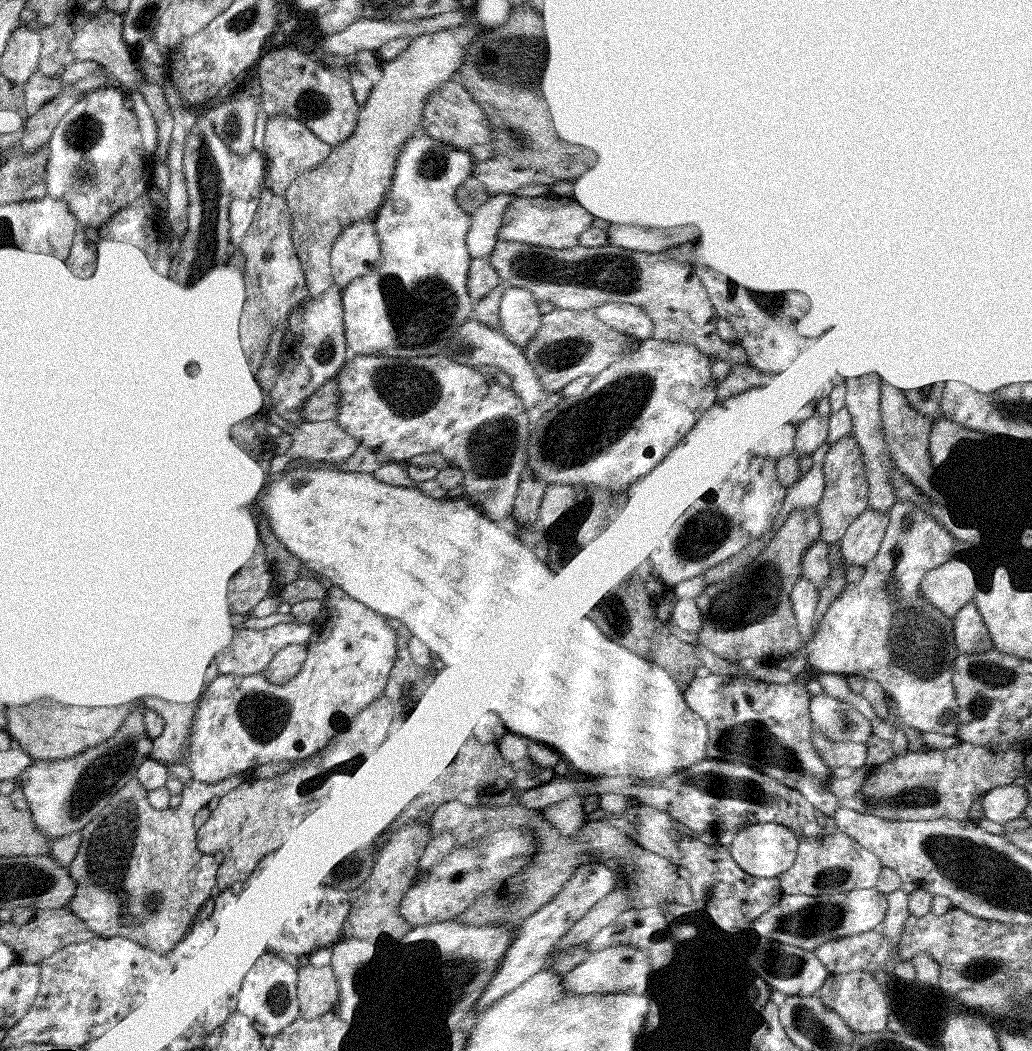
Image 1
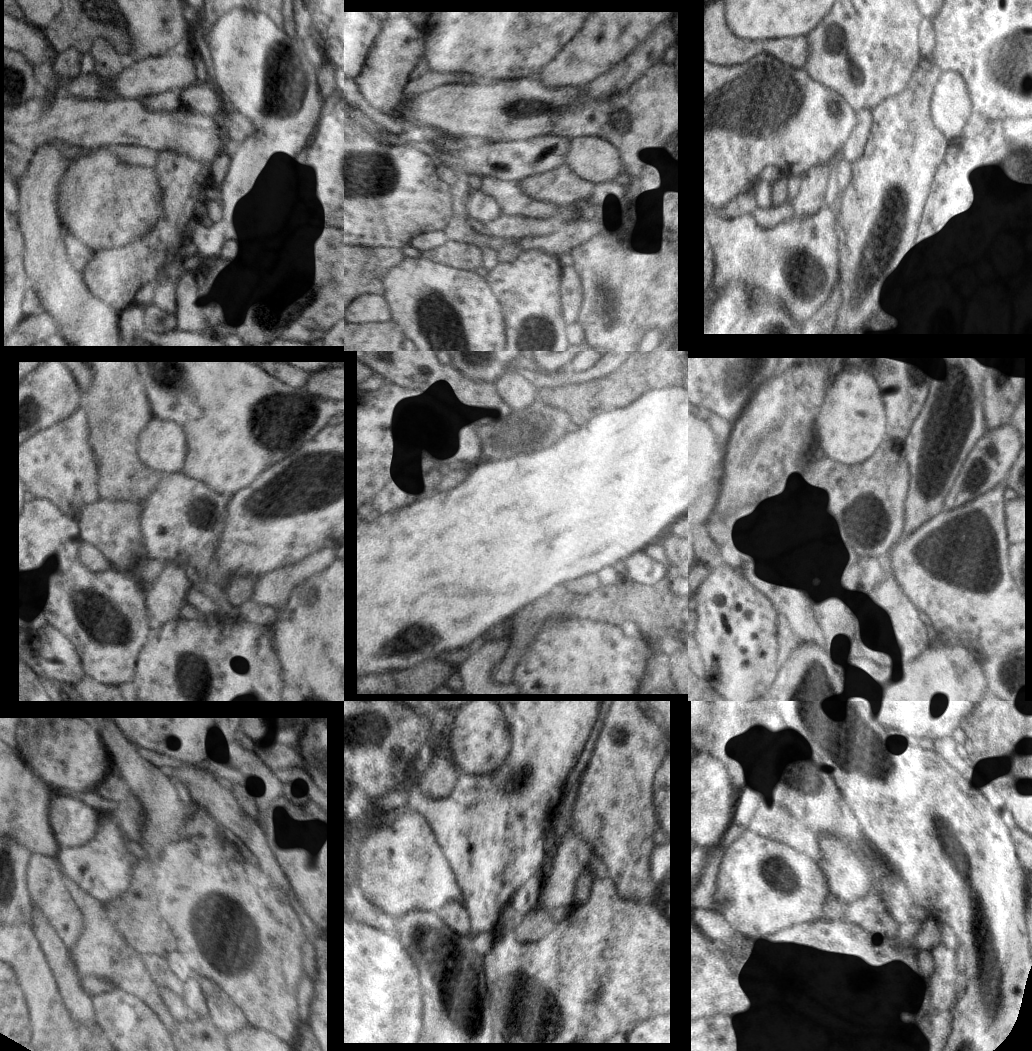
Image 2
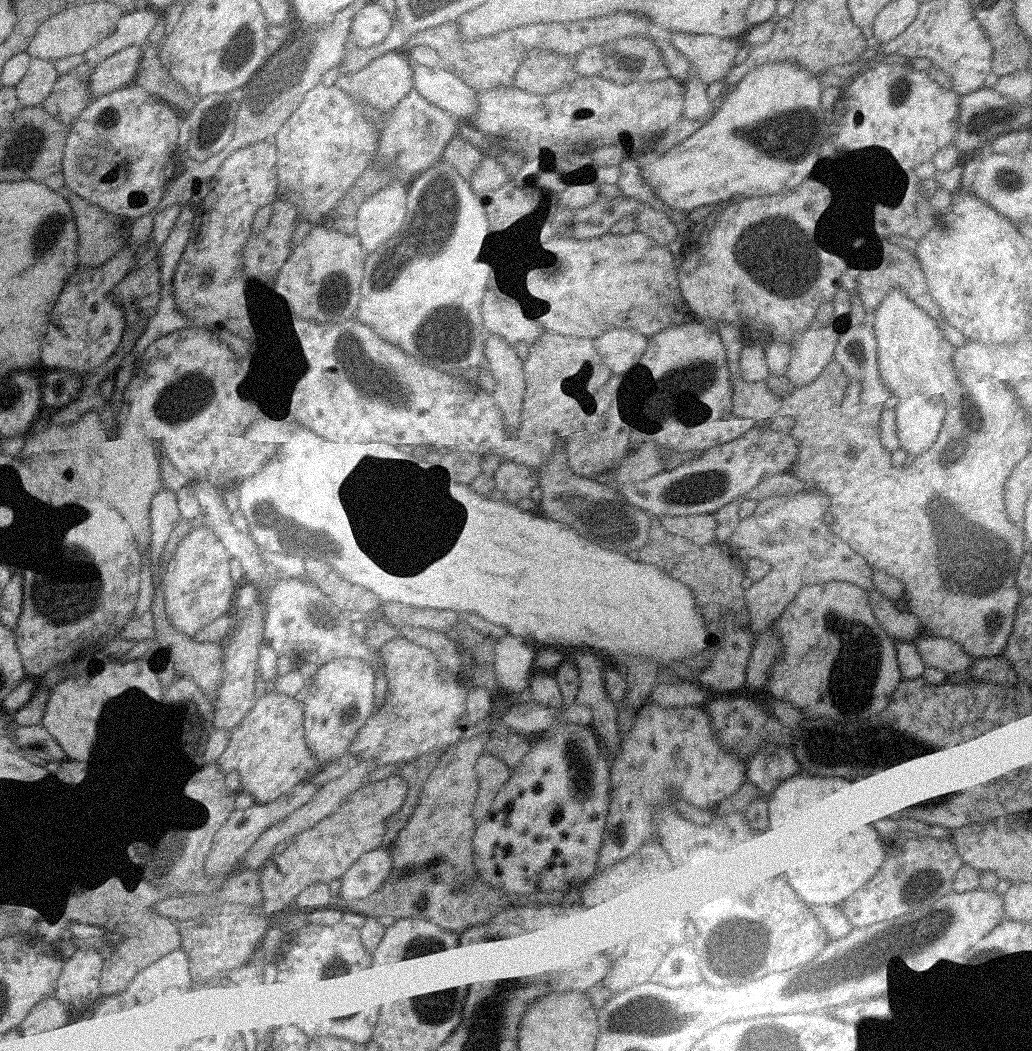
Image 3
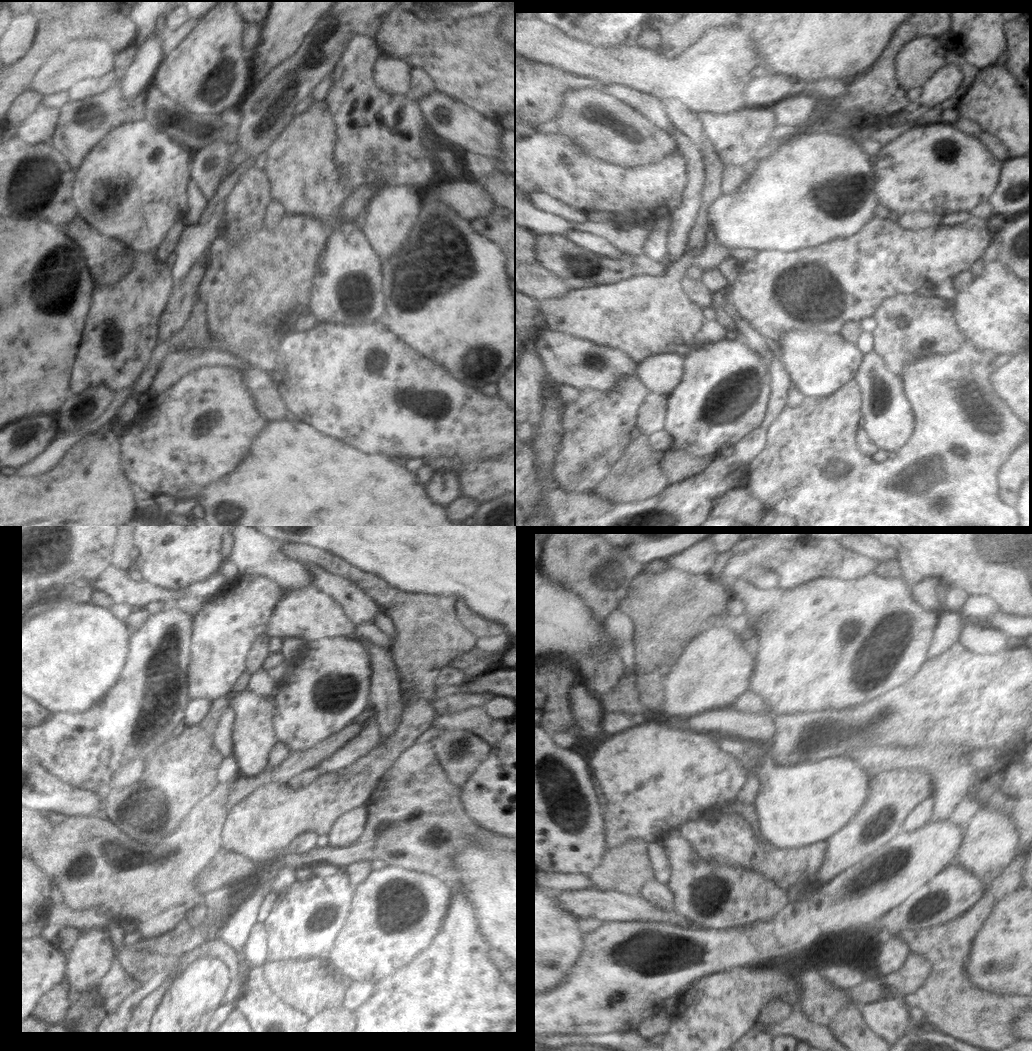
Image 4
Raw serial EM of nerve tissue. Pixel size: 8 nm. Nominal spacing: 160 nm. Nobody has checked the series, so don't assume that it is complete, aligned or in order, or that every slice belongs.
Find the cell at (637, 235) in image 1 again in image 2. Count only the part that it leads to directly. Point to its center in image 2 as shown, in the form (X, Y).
(264, 75)

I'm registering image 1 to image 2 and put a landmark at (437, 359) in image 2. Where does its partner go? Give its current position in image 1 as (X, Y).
(569, 395)

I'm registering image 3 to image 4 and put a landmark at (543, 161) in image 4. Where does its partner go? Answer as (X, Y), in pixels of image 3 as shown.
(552, 115)

